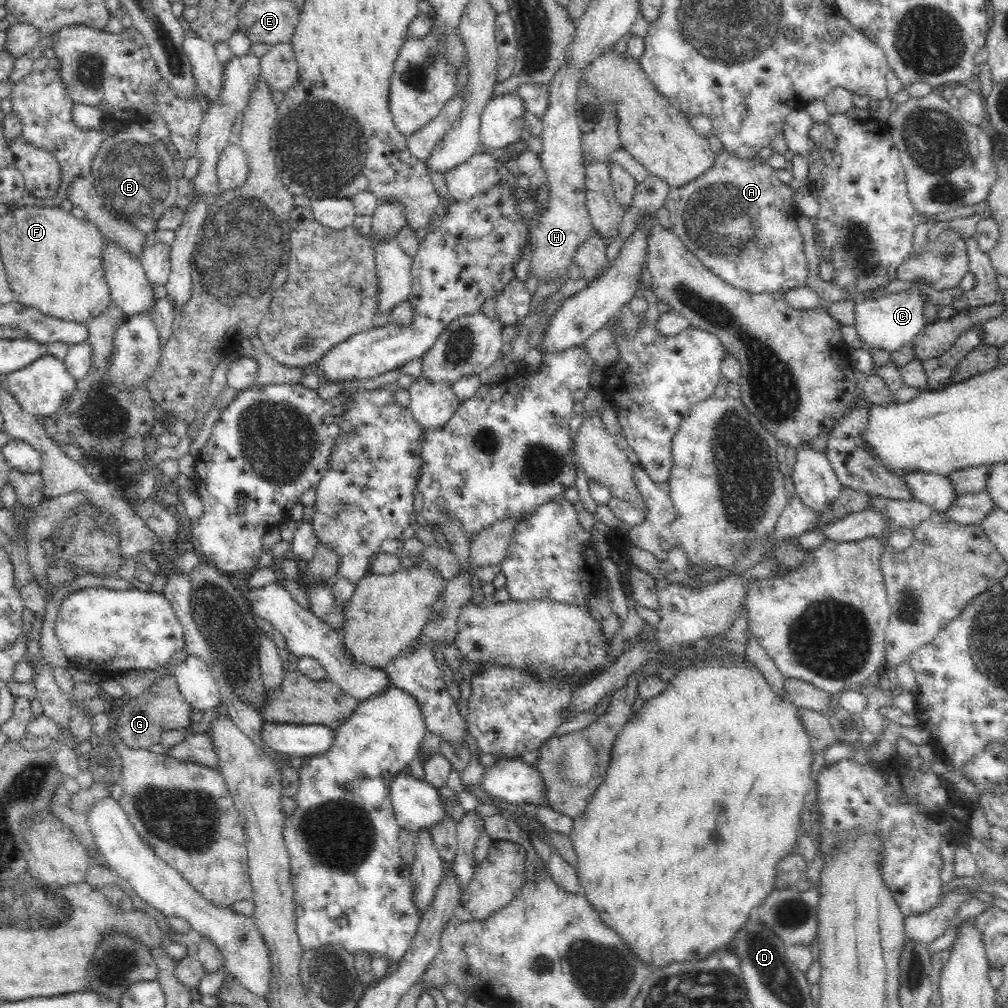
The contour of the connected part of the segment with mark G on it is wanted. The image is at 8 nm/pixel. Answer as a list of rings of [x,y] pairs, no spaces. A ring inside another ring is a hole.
[[[173,675],[162,676],[154,680],[140,696],[129,698],[119,714],[115,730],[119,740],[129,748],[150,750],[161,742],[162,732],[186,729],[192,709],[193,706],[184,700]]]

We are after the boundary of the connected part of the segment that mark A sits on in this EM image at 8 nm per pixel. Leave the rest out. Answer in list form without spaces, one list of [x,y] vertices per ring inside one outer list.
[[[723,147],[714,152],[714,164],[680,187],[671,187],[666,199],[670,230],[703,266],[740,290],[784,293],[806,285],[809,263],[798,229],[798,213],[789,182],[777,176],[766,161],[740,158]]]

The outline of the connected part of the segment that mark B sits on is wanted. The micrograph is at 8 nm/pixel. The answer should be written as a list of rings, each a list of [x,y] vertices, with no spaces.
[[[130,123],[123,132],[106,136],[102,140],[92,160],[90,176],[106,210],[110,211],[116,219],[122,219],[134,225],[138,231],[152,236],[157,230],[158,219],[170,207],[176,205],[178,176],[174,168],[174,160],[169,143],[155,137],[147,124]]]

